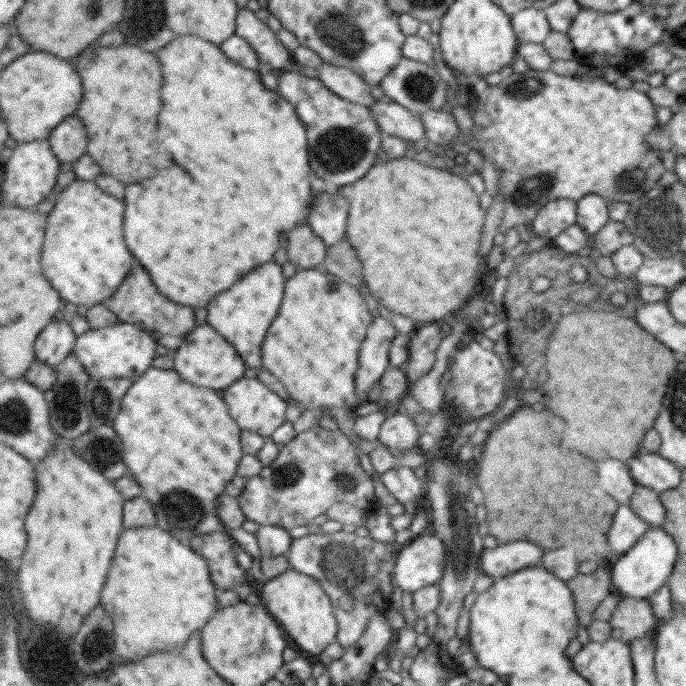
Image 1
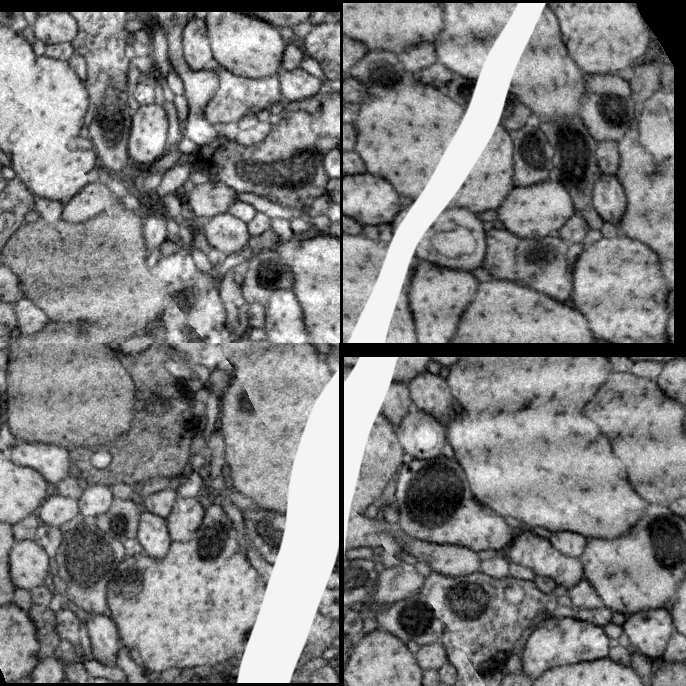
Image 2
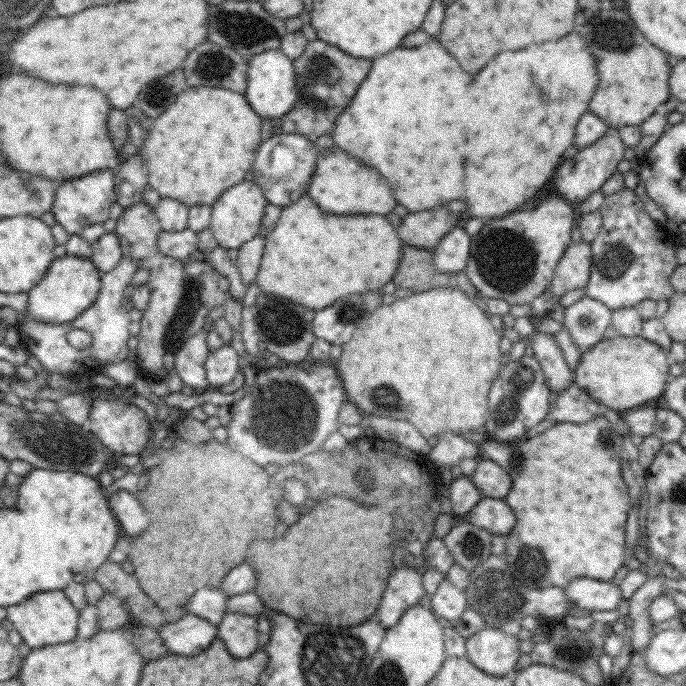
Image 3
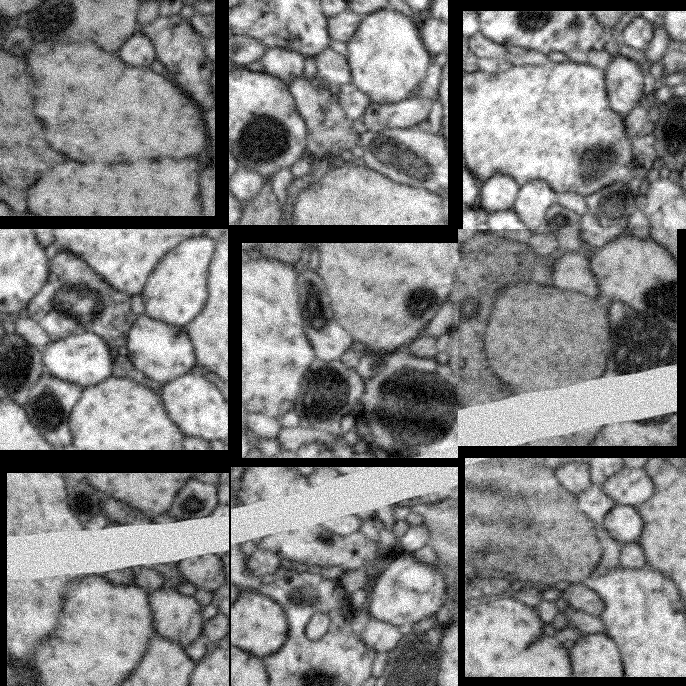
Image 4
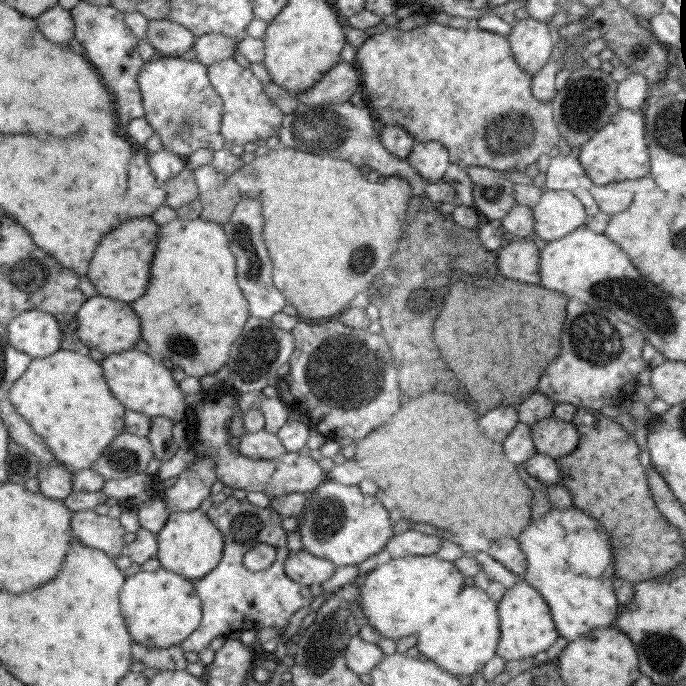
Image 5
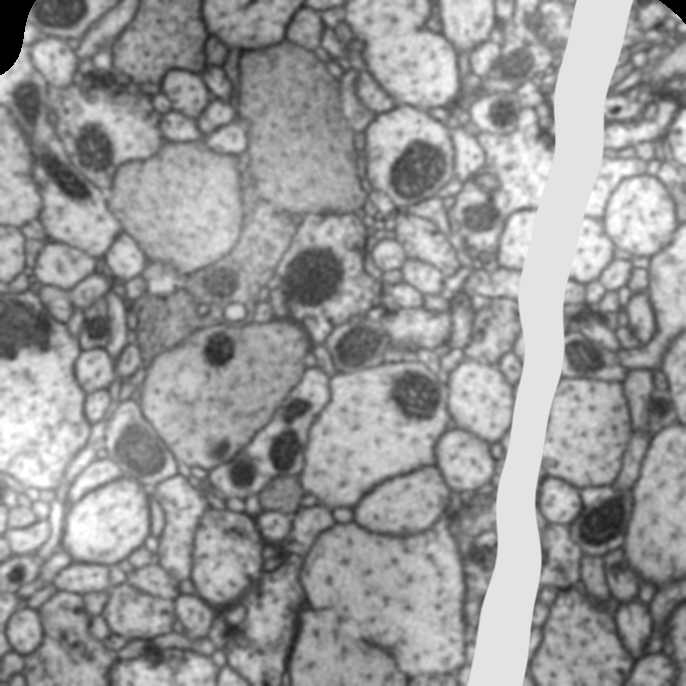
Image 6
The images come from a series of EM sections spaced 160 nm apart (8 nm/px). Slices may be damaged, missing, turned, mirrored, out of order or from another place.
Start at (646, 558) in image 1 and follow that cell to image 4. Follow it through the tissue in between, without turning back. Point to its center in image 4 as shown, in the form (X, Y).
(623, 523)

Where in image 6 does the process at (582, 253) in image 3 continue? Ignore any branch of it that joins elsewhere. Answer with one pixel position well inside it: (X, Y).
(152, 579)

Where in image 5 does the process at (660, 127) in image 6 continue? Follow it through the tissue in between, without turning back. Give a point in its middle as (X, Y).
(232, 665)

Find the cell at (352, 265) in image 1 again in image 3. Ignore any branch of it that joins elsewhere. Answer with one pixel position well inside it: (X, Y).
(416, 272)

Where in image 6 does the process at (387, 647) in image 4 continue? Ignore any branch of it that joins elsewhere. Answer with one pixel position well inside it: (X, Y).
(469, 159)

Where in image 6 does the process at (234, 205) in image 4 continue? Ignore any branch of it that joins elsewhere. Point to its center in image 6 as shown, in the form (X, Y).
(307, 522)

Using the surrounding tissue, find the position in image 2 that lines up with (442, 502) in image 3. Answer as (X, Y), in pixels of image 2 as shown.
(152, 483)

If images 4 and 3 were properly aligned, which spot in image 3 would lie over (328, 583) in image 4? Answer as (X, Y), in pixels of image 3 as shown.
(125, 347)

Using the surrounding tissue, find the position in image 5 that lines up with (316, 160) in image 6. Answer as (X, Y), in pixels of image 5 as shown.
(414, 462)

